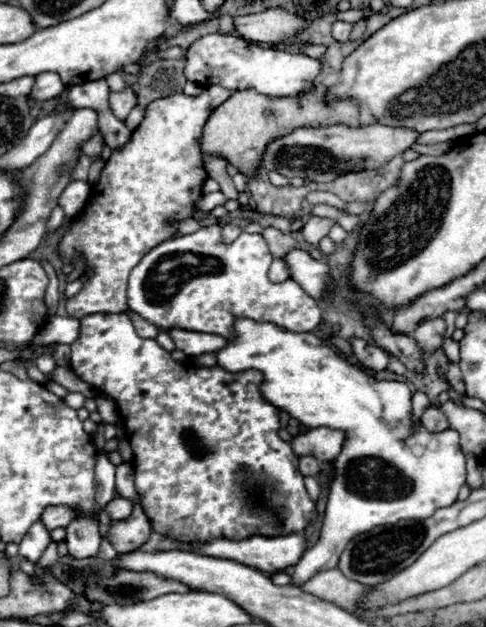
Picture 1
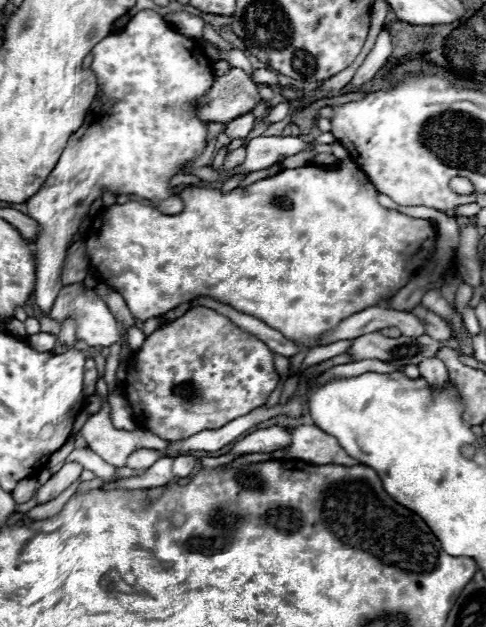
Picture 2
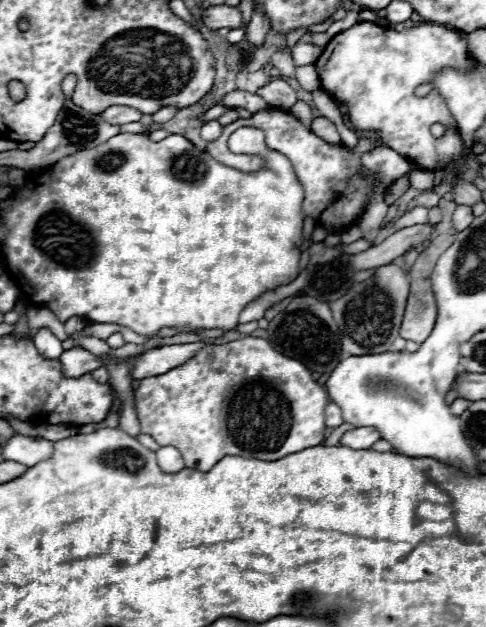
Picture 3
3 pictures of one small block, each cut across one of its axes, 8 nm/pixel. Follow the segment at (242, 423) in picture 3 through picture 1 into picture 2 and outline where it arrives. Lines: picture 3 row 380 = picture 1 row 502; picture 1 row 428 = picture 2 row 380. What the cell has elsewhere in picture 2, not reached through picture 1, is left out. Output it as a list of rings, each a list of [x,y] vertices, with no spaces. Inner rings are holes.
[[[194,306],[182,318],[158,328],[144,340],[144,350],[140,348],[130,364],[126,376],[126,398],[134,410],[138,424],[164,440],[180,440],[202,430],[220,428],[234,418],[246,416],[254,408],[266,404],[270,392],[278,384],[278,372],[272,362],[272,352],[256,336],[240,330],[226,316]]]

